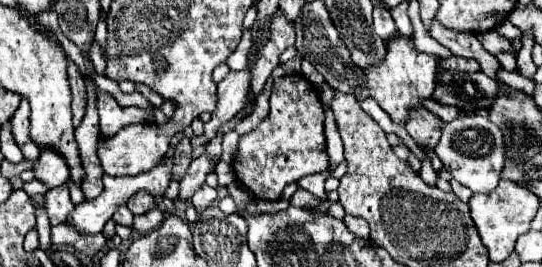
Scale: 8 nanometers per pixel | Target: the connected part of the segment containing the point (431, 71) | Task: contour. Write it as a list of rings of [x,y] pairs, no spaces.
[[[397,34],[393,42],[387,44],[387,54],[385,60],[381,60],[377,66],[365,68],[367,76],[367,86],[359,96],[359,102],[365,98],[375,98],[379,106],[391,116],[393,122],[405,124],[409,116],[409,106],[421,104],[425,98],[431,98],[433,88],[435,88],[435,72],[437,72],[437,58],[433,54],[423,54],[417,52],[413,46],[413,40]]]

